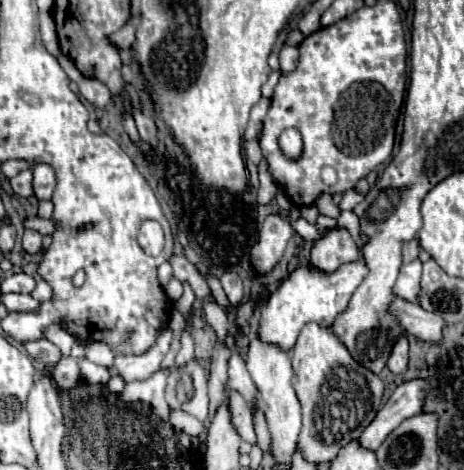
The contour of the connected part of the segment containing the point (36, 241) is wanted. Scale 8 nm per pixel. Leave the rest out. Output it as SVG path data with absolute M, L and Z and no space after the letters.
M26 229L24 237L22 237L22 249L28 251L28 253L40 253L40 249L42 249L42 235L38 231Z

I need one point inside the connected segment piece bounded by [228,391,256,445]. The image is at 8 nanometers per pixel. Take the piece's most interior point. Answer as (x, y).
(240, 415)

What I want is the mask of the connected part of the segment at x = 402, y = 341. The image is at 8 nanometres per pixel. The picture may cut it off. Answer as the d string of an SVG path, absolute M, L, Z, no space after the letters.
M404 333L394 343L394 349L392 349L390 359L388 359L388 369L394 375L398 375L398 373L404 373L406 371L406 365L408 365L408 337Z

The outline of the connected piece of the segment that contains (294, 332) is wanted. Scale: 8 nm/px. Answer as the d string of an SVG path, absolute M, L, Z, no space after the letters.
M362 261L346 263L334 273L322 273L314 267L296 267L286 275L280 289L268 299L260 313L258 337L264 343L274 343L284 351L292 351L300 331L308 323L318 323L320 327L332 327L334 319L346 311L352 293L358 289L362 279L368 275L368 267Z

